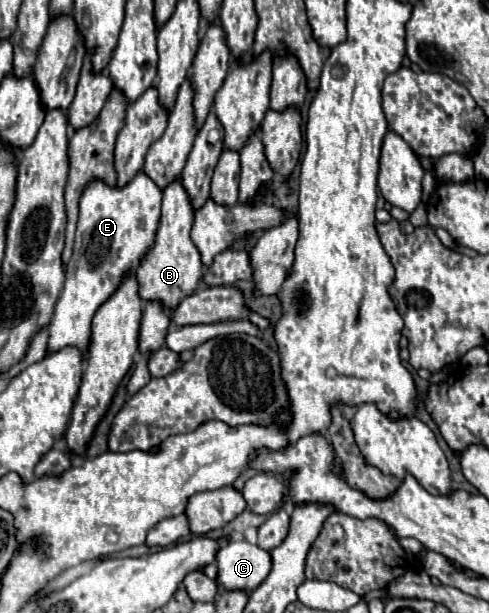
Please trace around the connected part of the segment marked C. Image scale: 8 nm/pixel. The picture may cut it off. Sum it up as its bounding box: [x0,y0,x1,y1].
[217,540,271,590]

